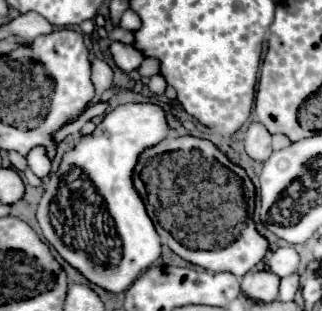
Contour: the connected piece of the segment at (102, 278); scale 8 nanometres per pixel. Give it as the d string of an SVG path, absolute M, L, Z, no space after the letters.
M120 105L106 113L94 135L64 155L58 173L44 187L36 217L46 241L68 265L108 293L124 293L160 257L160 237L132 187L132 169L146 147L174 133L162 105Z

